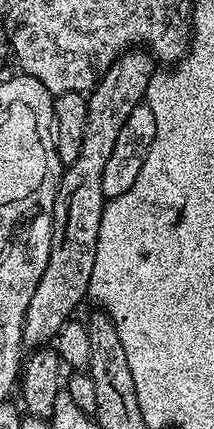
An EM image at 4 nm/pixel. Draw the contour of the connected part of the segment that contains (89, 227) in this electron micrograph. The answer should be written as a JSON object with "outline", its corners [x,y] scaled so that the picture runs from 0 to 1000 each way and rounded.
{"outline":[[[631,107],[547,131],[523,154],[411,217],[411,284],[393,294],[393,331],[374,331],[374,359],[355,378],[304,385],[290,394],[280,434],[252,473],[243,499],[243,573],[224,620],[206,620],[206,639],[150,685],[150,704],[131,704],[131,723],[112,741],[103,797],[126,814],[173,816],[229,804],[257,790],[299,755],[360,727],[364,706],[407,697],[430,657],[430,618],[449,613],[449,564],[467,555],[467,508],[477,483],[505,459],[486,452],[486,387],[505,368],[523,368],[523,347],[542,340],[542,322],[561,322],[561,303],[579,303],[579,284],[598,284],[598,266],[636,256],[636,247],[682,231],[692,191],[720,179],[729,140],[696,119]]]}

